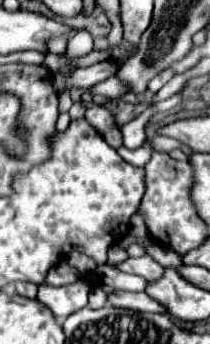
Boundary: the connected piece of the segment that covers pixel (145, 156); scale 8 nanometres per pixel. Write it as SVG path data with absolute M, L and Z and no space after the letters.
M146 143L140 147L140 149L136 149L136 151L128 151L126 147L120 147L118 149L118 155L126 161L126 163L130 163L130 165L134 165L134 167L144 167L144 163L150 159L150 155L152 155L152 151L150 151L150 147L146 147Z

